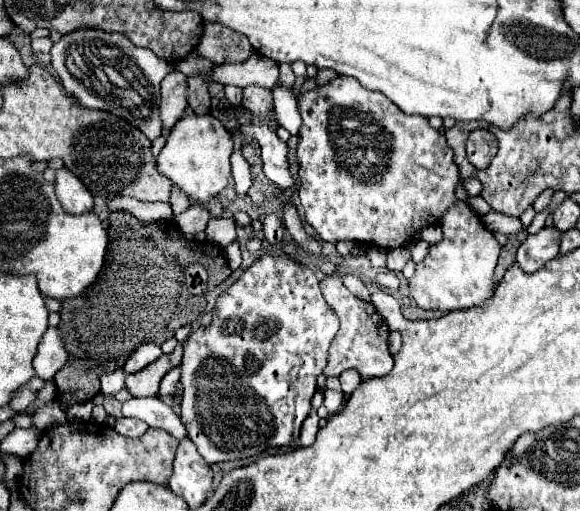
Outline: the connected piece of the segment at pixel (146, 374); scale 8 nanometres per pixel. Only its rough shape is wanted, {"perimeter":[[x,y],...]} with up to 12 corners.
{"perimeter":[[183,346],[125,380],[133,396],[157,396],[161,378],[181,364]]}

